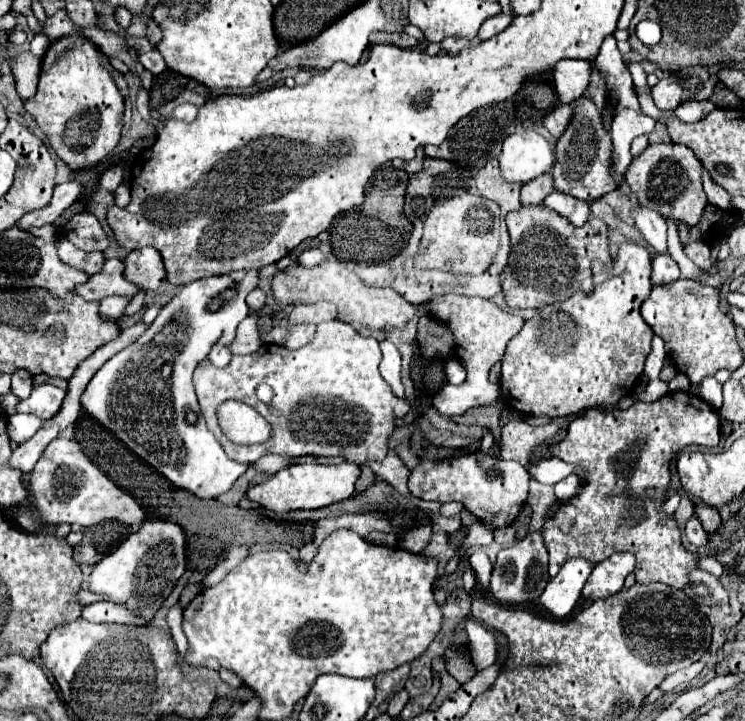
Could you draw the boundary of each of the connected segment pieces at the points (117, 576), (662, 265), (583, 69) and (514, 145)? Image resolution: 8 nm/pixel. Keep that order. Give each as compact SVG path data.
M163 519L145 521L143 527L129 535L121 547L103 557L89 575L87 589L95 595L103 595L111 603L125 605L131 613L145 619L145 625L149 625L167 599L167 595L173 591L177 579L185 571L185 539L179 525Z
M665 253L665 255L655 255L653 259L653 271L651 271L651 281L653 285L661 285L661 283L671 283L675 279L681 277L677 263Z
M579 59L557 61L553 69L553 79L555 79L555 91L559 101L571 103L579 95L585 95L589 77L591 77L589 61L579 61Z
M517 127L503 143L499 155L501 175L505 181L527 183L543 173L549 173L555 161L551 143L531 127Z

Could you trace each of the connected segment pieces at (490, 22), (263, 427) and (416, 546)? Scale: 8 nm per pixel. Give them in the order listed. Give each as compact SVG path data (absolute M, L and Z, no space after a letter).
M499 13L499 15L495 15L495 17L489 17L489 19L481 25L481 29L479 29L479 39L481 39L481 41L491 39L493 35L501 33L511 21L513 21L513 15L505 15L505 13Z
M225 401L217 409L223 433L237 444L262 443L271 437L271 427L253 407L239 401Z
M423 525L423 527L411 529L411 531L403 537L403 547L405 547L407 551L419 553L419 551L425 549L429 537L431 537L431 527L429 527L429 525Z

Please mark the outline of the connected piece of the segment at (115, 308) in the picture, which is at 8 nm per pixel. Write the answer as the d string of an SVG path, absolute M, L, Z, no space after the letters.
M105 297L103 301L101 301L101 307L99 307L99 313L101 313L101 317L105 317L105 319L119 319L121 315L123 315L123 311L125 311L125 307L129 305L129 301L131 299L127 299L127 297Z

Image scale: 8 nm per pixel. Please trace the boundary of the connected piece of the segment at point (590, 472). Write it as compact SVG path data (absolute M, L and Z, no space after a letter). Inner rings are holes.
M687 391L667 393L653 403L633 403L627 411L621 409L587 409L585 415L577 417L569 429L567 437L551 447L551 455L567 463L577 463L587 471L587 483L583 489L565 501L555 517L547 519L543 525L543 537L549 551L549 575L555 577L561 565L569 557L587 557L593 563L607 559L615 551L631 551L637 557L635 577L639 583L665 583L681 589L689 579L687 573L697 567L693 553L685 551L681 545L681 531L673 517L661 513L665 491L669 487L669 463L675 453L687 445L717 447L719 445L719 415L717 409L697 395Z

